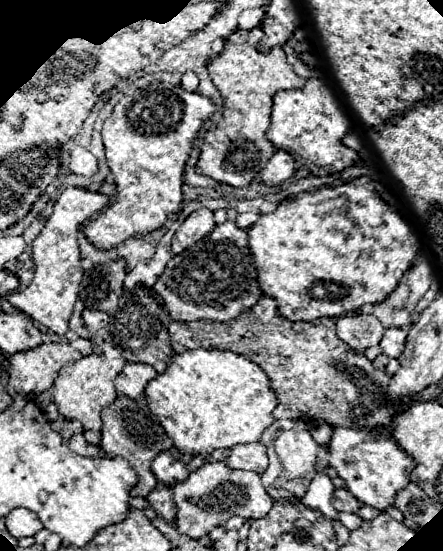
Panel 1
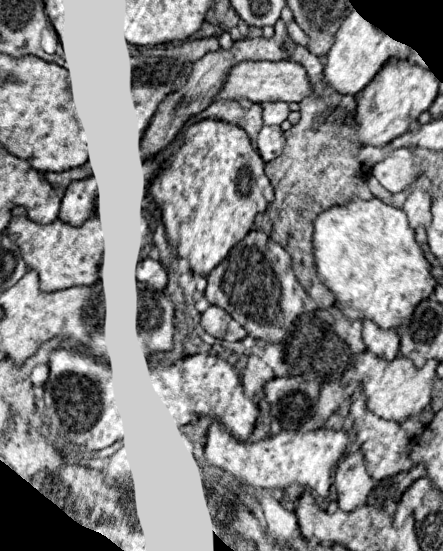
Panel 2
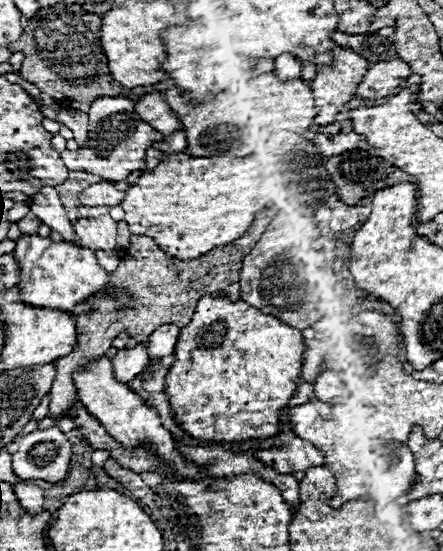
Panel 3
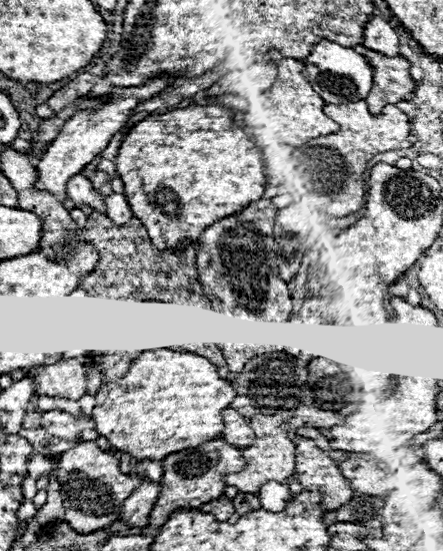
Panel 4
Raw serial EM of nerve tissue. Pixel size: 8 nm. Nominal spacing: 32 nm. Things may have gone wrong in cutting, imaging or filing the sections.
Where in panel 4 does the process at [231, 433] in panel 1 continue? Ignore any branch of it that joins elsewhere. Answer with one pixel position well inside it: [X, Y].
[166, 402]

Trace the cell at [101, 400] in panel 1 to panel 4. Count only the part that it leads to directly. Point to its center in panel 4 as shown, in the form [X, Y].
[270, 458]

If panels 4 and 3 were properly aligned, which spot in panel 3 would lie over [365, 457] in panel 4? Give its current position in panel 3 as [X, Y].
[385, 98]

